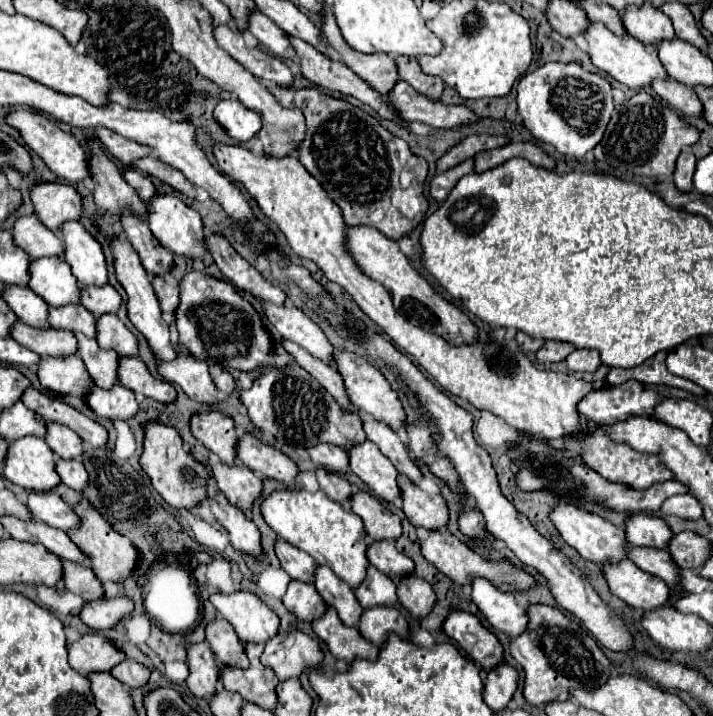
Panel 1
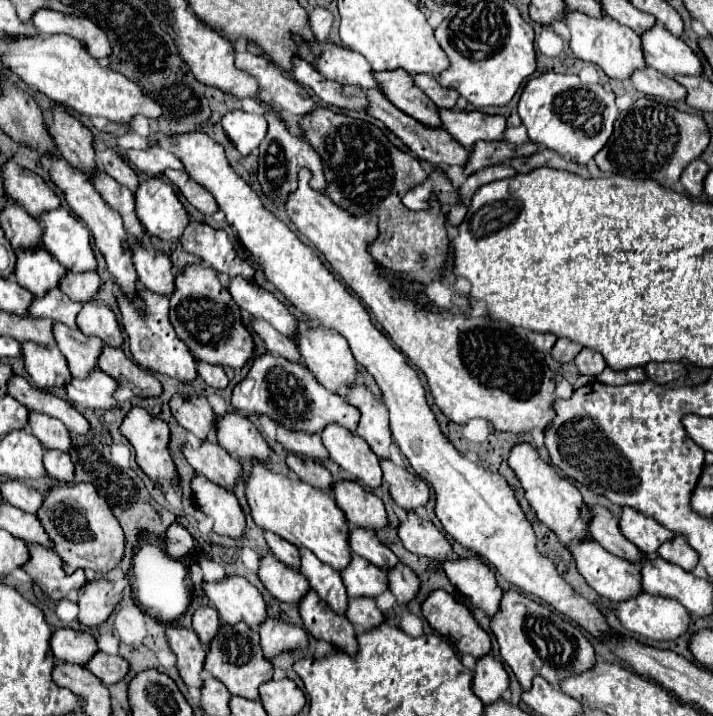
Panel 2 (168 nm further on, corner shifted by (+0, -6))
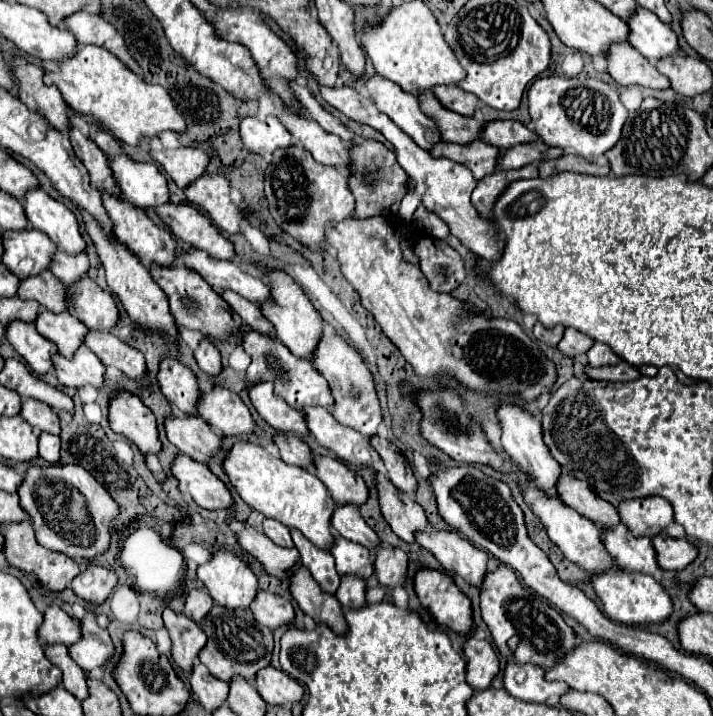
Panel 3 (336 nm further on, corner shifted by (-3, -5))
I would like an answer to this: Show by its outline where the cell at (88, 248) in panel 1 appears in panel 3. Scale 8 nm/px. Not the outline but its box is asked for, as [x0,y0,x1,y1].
[25,189,87,255]

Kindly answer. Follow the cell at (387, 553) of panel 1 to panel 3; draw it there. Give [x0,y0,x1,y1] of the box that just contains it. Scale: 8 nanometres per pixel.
[331,505,381,551]

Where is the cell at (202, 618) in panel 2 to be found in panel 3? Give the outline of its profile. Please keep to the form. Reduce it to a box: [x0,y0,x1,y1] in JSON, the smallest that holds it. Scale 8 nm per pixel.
[185,589,213,625]

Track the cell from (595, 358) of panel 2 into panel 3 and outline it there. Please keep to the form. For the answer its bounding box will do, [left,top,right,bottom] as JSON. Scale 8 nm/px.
[587,343,621,367]

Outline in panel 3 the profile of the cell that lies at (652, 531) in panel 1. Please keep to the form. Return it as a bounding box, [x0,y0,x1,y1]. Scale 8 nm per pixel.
[619,497,673,537]

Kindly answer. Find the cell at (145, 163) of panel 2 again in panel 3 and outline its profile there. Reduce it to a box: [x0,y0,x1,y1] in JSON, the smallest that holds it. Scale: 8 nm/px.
[151,147,209,189]

